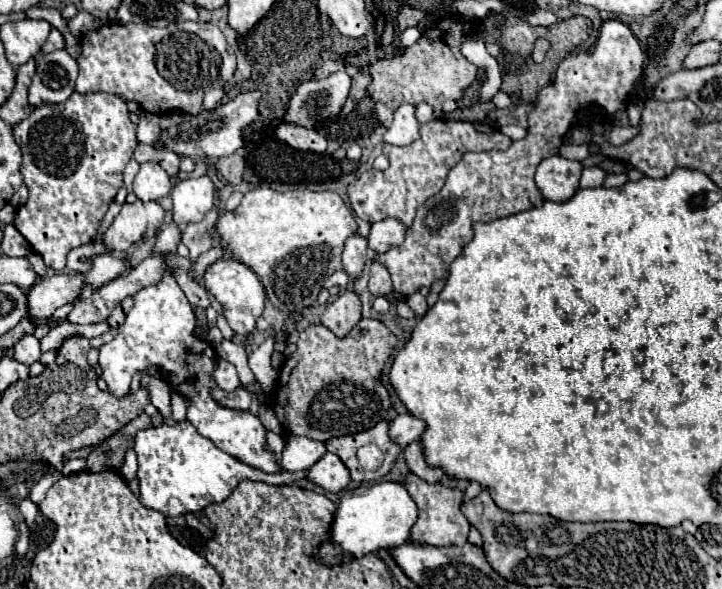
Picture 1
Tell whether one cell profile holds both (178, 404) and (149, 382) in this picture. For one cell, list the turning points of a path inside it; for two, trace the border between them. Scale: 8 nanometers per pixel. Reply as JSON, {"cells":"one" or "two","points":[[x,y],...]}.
{"cells":"two","points":[[174,393],[174,395],[171,397],[170,408],[172,418],[176,422]]}

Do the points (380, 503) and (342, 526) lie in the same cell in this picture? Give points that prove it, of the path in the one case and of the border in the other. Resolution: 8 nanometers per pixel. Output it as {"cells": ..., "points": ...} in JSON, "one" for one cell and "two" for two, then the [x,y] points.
{"cells":"one","points":[[352,521]]}

